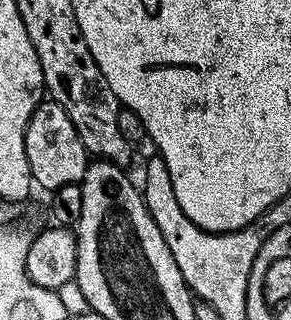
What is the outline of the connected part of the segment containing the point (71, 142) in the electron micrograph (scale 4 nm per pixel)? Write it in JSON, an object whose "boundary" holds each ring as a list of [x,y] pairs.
{"boundary":[[[46,99],[37,104],[28,120],[24,142],[32,180],[39,188],[41,186],[51,193],[62,186],[83,181],[90,164],[89,154],[77,135],[73,121],[56,101]]]}

